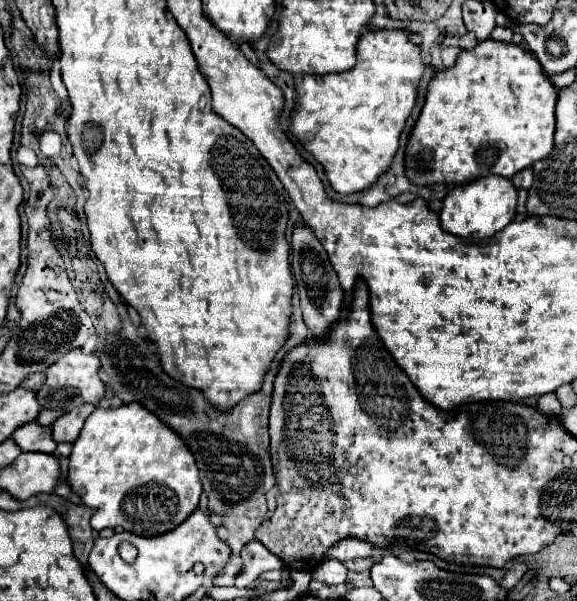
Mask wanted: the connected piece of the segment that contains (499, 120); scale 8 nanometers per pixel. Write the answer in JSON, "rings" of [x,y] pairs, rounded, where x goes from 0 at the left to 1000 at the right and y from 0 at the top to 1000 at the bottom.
{"rings":[[[839,67],[818,83],[801,83],[783,113],[763,116],[742,140],[731,186],[711,220],[700,253],[704,296],[721,309],[804,306],[832,293],[860,290],[887,296],[894,286],[946,263],[960,240],[960,176],[967,153],[943,123],[925,90],[894,73]]]}

